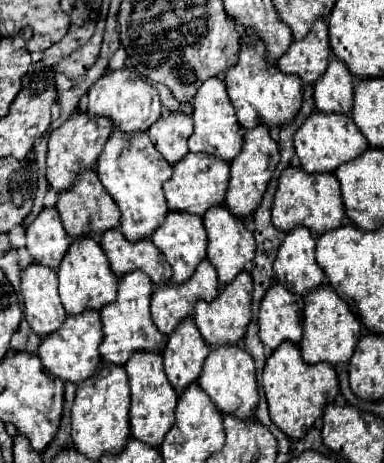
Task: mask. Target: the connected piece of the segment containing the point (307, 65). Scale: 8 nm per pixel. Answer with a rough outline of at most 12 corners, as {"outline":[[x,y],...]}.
{"outline":[[325,19],[279,57],[283,73],[305,83],[327,67]]}

